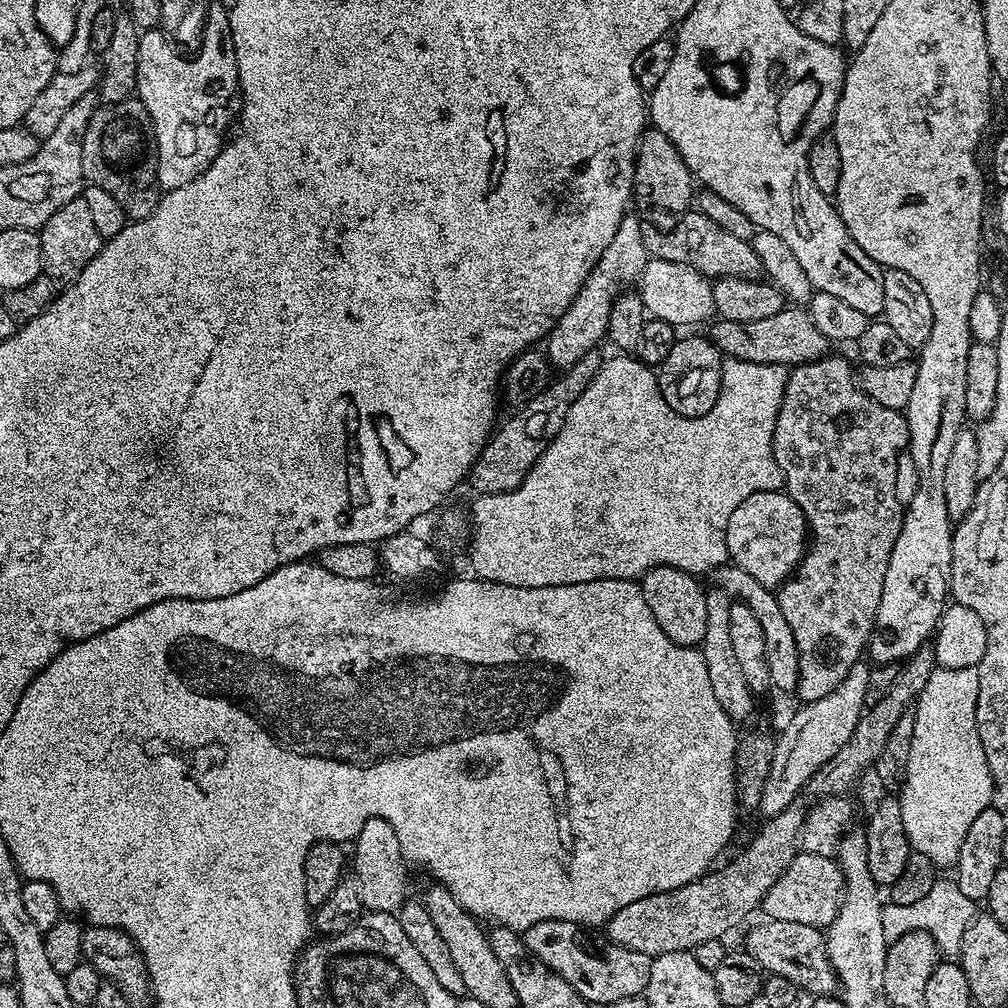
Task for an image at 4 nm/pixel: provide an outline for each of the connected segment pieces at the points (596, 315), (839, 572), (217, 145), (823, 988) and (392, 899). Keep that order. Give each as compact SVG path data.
M625 214L622 222L618 222L618 231L614 233L614 239L610 241L610 246L606 246L606 250L602 250L602 258L598 258L594 270L588 275L588 281L581 286L579 294L566 310L566 314L562 314L562 318L557 320L552 331L548 333L546 355L553 369L567 370L574 367L578 358L593 351L597 347L596 343L607 337L610 310L616 305L622 293L631 289L644 273L644 267L650 259L646 242L642 242L644 224L632 215Z
M835 354L823 356L821 360L806 362L795 365L788 373L788 381L784 387L784 397L778 410L778 418L774 426L772 435L772 453L780 467L780 473L784 476L782 485L783 491L792 497L794 503L800 507L804 515L804 521L808 524L810 533L810 543L805 551L804 559L801 560L799 568L794 575L785 580L776 592L778 606L782 606L782 614L786 617L786 623L794 634L794 642L798 646L798 686L795 690L797 697L801 696L801 701L811 702L818 698L826 698L855 664L861 663L860 651L867 649L870 644L870 637L874 632L876 622L876 611L878 602L882 598L882 582L886 578L886 566L890 566L890 550L894 550L894 542L898 542L900 527L904 521L904 508L900 503L896 493L896 467L902 453L908 446L908 422L904 418L903 411L887 408L874 398L870 398L860 389L857 377L854 375L854 368L847 364L842 357Z
M216 12L216 20L212 20L212 28L204 28L208 31L208 48L199 45L197 56L193 60L183 60L172 49L172 44L163 36L160 30L144 30L140 33L138 42L138 78L136 79L135 95L140 96L144 103L143 111L149 121L154 125L154 147L156 149L156 183L161 189L177 188L186 186L202 174L214 162L220 149L226 143L224 131L228 123L233 123L234 108L232 103L237 103L240 92L240 79L238 78L238 66L234 54L234 38L228 40L232 33L230 26L224 28L224 18L220 12Z
M765 919L748 932L748 951L768 976L786 978L797 990L804 988L813 997L831 996L837 991L836 972L828 957L828 941L825 933L814 926L802 926L802 922L782 922Z
M368 820L366 826L354 841L356 853L351 853L350 864L356 867L354 883L358 886L360 907L368 912L395 913L409 899L408 871L409 865L402 854L402 846L398 842L398 834L394 834L394 826L385 820Z

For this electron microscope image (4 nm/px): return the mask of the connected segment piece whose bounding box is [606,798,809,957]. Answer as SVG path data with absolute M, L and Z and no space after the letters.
M798 798L786 811L765 819L760 833L725 868L717 867L674 890L655 892L646 898L638 898L638 902L630 902L630 906L622 906L618 914L608 919L607 939L653 957L671 952L690 952L702 942L727 937L731 928L738 927L755 908L757 911L763 905L770 886L778 882L786 866L790 866L798 854L808 814L809 809L804 808L803 799Z

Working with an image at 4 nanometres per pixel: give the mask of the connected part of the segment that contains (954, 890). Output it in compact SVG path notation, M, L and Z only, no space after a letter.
M937 879L934 890L926 894L926 898L913 902L910 906L898 906L891 902L884 904L884 917L882 926L888 941L900 939L901 936L908 932L917 934L931 934L936 940L936 947L941 953L948 958L956 958L960 955L962 938L966 930L972 924L974 917L977 915L977 905L951 879Z

